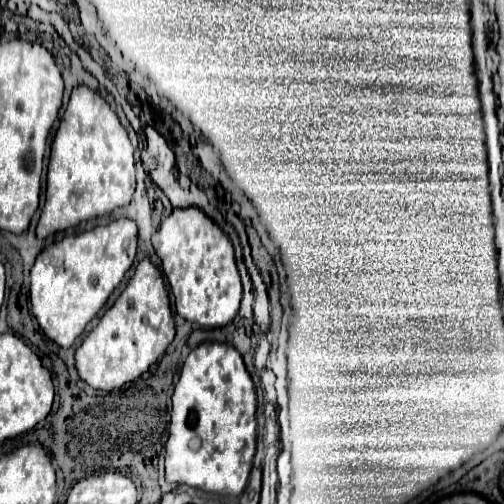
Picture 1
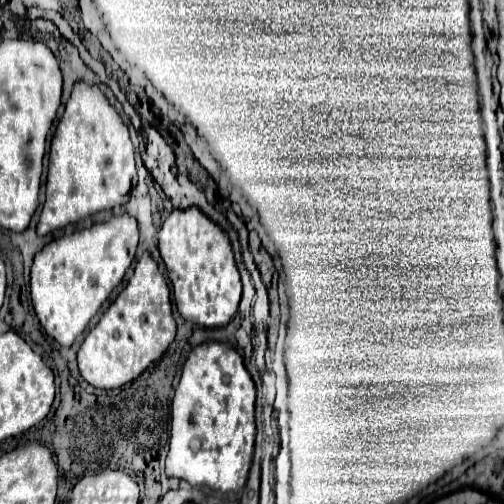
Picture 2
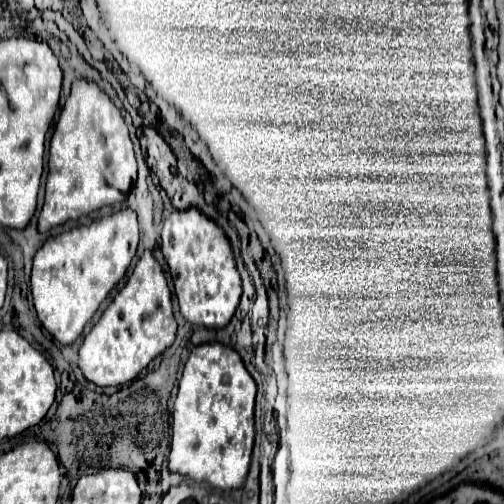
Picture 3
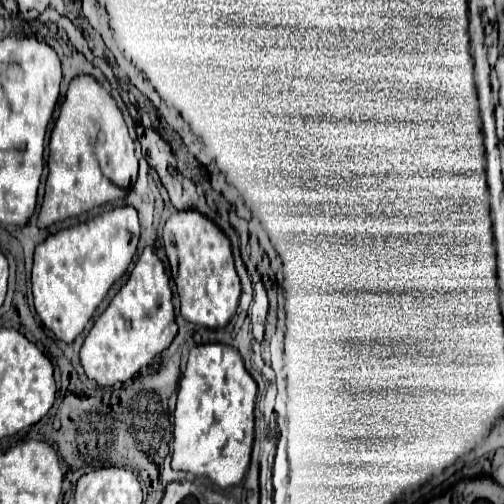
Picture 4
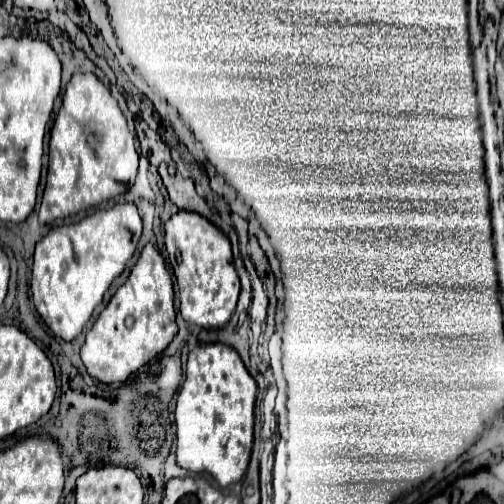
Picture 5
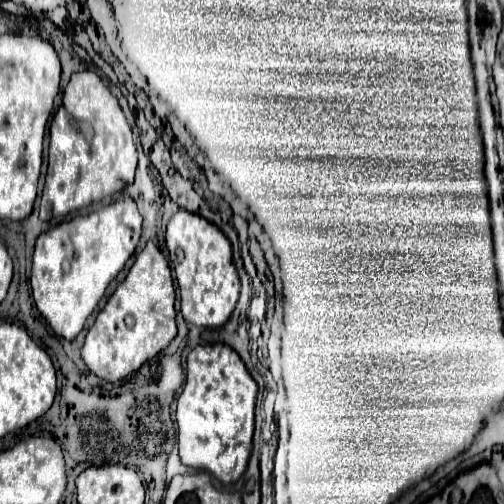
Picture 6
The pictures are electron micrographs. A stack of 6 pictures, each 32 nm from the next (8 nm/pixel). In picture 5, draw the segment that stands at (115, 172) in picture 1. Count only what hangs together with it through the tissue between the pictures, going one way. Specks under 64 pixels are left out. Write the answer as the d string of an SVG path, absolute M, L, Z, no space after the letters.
M74 74L50 132L50 164L38 214L40 222L50 224L124 194L134 182L136 170L134 138L118 102L94 74Z

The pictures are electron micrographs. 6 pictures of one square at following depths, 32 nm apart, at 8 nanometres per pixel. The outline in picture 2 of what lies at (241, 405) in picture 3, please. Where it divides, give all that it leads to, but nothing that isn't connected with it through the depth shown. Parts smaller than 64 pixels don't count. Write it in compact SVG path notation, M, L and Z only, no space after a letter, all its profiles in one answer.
M222 342L196 346L184 362L172 400L166 476L218 492L240 492L248 480L254 454L254 400L256 386L234 346Z

